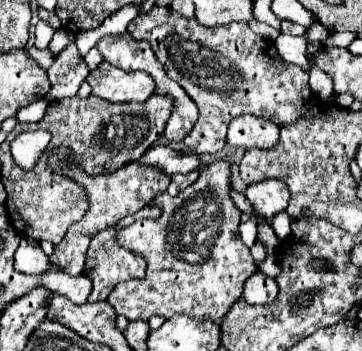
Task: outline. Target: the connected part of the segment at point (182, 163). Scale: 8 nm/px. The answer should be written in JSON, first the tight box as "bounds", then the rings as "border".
{"bounds":[137,144,201,174],"border":[[[161,144],[151,146],[137,162],[143,166],[155,166],[165,174],[175,174],[175,172],[187,174],[193,168],[201,166],[201,162],[193,154],[183,154],[173,146],[161,146]]]}

